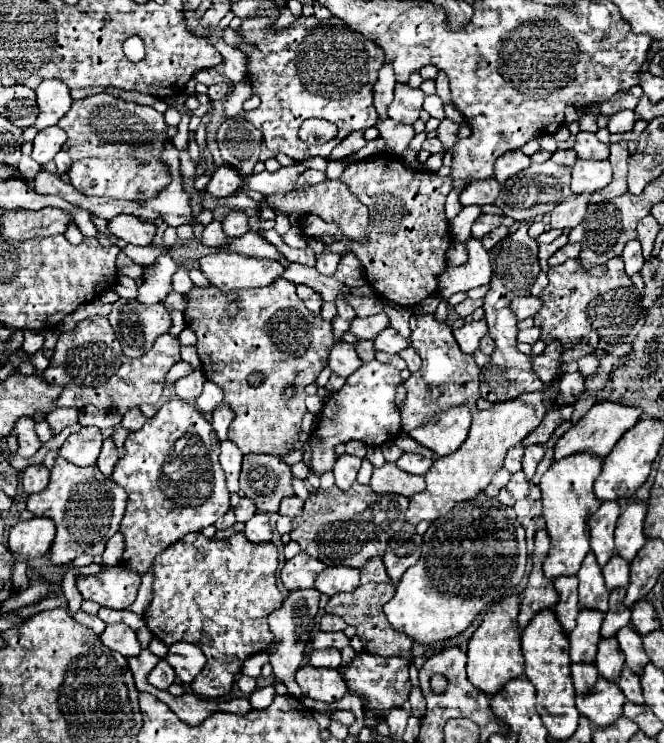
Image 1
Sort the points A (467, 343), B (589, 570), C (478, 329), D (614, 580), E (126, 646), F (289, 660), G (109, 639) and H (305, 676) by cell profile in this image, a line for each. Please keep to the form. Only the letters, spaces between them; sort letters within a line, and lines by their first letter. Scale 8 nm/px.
A C
B
D
E G
F
H

